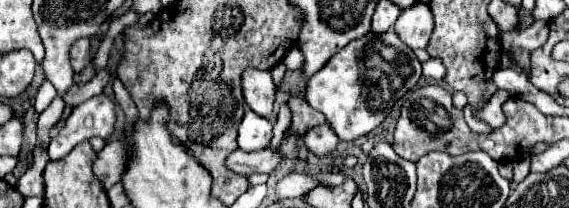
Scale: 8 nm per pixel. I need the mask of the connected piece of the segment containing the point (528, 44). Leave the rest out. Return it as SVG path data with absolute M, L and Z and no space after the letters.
M535 20L531 26L523 28L523 30L511 30L511 32L501 32L499 34L499 42L501 48L513 50L513 48L523 48L523 50L535 50L539 48L549 34L549 26L545 20Z

